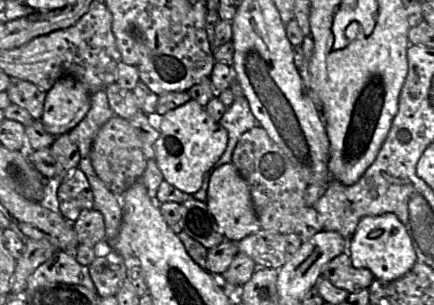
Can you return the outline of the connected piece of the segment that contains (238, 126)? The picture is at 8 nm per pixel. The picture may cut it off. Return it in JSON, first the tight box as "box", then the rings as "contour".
{"box":[212,96,260,171],"contour":[[[245,96],[235,98],[219,123],[228,132],[228,144],[220,159],[212,166],[213,171],[225,163],[232,162],[233,151],[240,137],[246,131],[260,125]]]}

